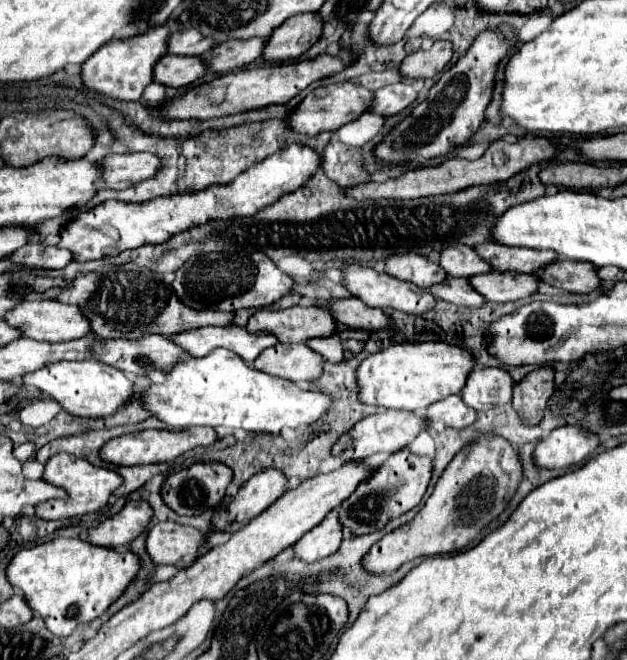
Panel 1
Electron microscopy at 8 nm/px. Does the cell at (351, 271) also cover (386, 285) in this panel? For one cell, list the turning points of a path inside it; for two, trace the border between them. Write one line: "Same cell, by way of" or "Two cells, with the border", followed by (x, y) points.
Same cell, by way of (369, 277)

